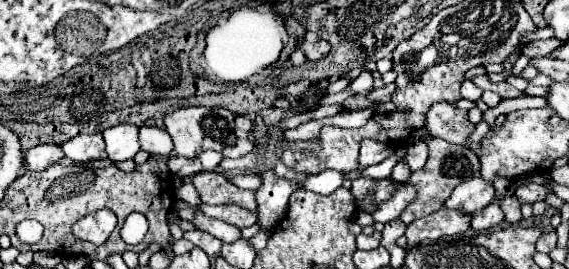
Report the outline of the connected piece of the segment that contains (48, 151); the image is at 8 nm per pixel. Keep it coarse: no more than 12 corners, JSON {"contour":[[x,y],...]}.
{"contour":[[37,145],[25,153],[27,171],[45,171],[65,157],[59,145]]}

